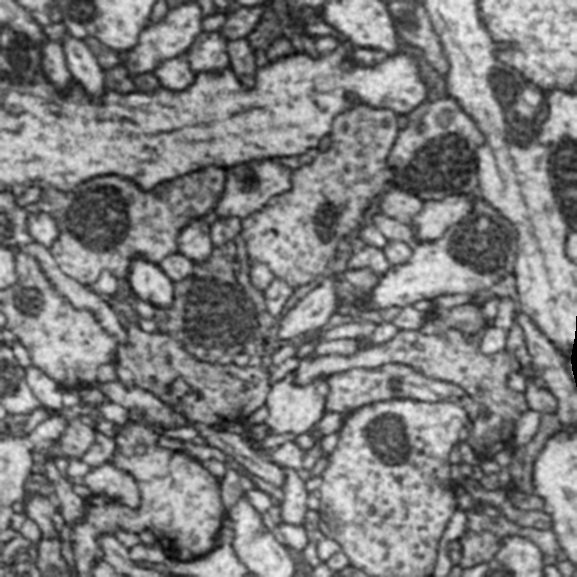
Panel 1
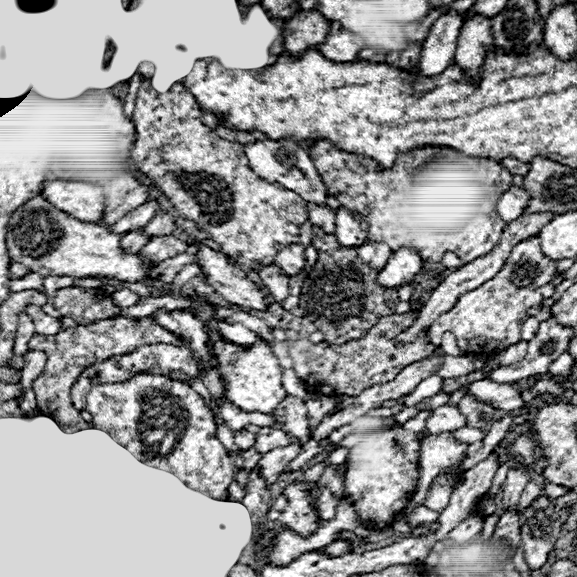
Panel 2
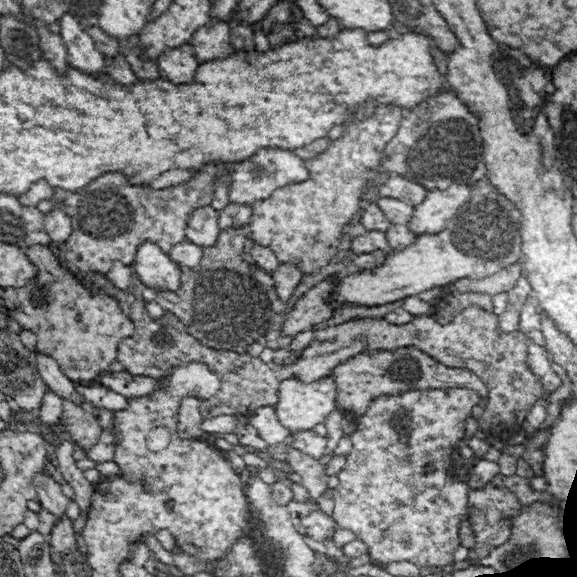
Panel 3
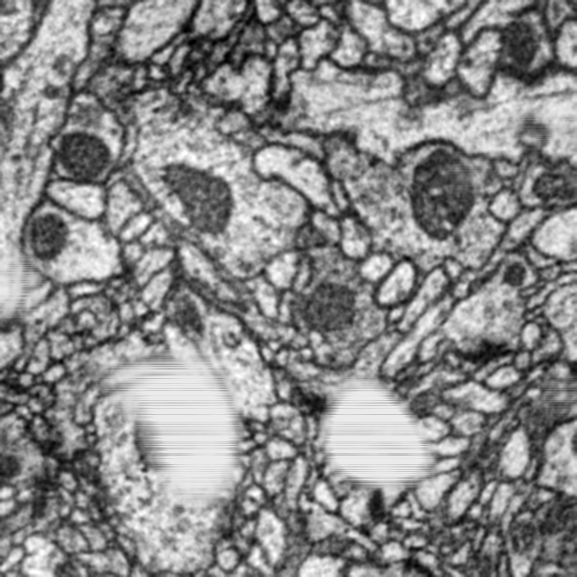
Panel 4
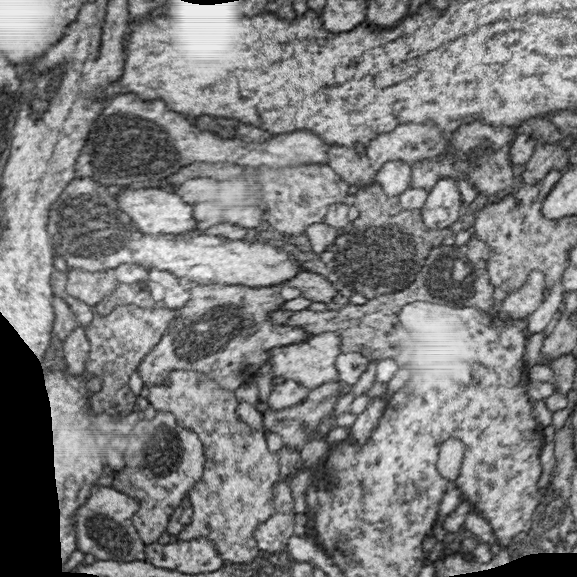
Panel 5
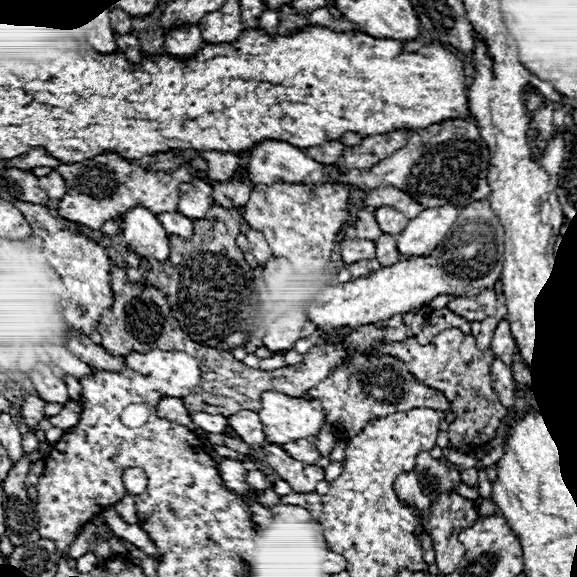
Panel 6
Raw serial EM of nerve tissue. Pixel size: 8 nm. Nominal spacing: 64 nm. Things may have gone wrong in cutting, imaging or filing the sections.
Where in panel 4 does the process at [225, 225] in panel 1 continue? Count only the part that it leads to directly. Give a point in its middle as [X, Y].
[329, 230]

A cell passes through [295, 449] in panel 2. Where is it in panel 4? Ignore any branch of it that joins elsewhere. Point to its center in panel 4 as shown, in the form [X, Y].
[274, 477]

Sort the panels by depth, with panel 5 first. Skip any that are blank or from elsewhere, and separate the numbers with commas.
5, 6, 3, 1, 2, 4

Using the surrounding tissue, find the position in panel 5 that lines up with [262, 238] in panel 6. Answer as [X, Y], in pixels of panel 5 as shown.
[333, 215]

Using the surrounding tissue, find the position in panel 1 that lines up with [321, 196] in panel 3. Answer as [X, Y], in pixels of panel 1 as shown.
[313, 206]

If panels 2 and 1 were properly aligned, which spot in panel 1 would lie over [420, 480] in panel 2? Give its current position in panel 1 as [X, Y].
[142, 511]

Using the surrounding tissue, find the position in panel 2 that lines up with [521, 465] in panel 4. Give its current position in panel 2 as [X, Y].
[530, 459]

